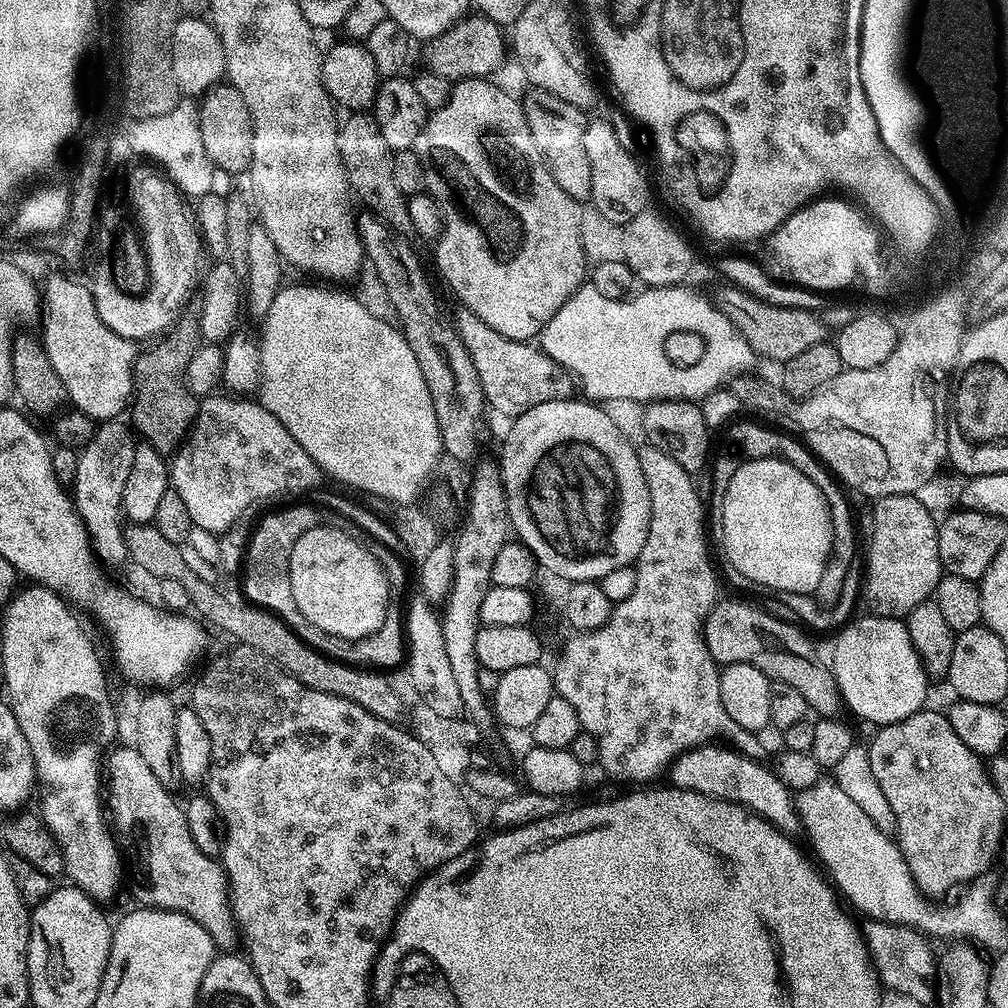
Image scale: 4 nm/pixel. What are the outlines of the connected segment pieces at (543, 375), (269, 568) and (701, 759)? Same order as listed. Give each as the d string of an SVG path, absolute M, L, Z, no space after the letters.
M468 308L457 309L454 327L462 338L462 346L466 346L466 354L470 354L470 362L474 362L474 370L478 370L478 382L482 382L482 394L491 411L493 408L507 418L515 418L542 402L566 400L573 395L572 378L535 343L506 338L498 334L498 330L490 330L490 326Z
M267 514L260 516L260 525L251 529L248 537L248 547L242 561L242 577L244 588L242 592L257 608L264 608L274 616L280 617L304 643L311 648L325 654L331 660L338 660L343 664L367 666L372 670L387 670L396 668L406 660L406 616L401 605L389 603L386 618L374 634L363 636L361 640L347 640L338 638L334 634L326 634L326 630L318 630L314 622L300 615L298 606L294 602L294 594L290 590L290 562L284 562L284 550L272 548L272 519Z
M716 742L702 744L683 752L670 765L671 783L678 788L691 792L701 792L707 796L716 796L720 800L728 800L732 804L741 804L744 808L769 820L772 825L785 834L800 832L802 823L796 812L794 793L780 780L775 771L772 772L759 760L751 760L731 746L721 746Z

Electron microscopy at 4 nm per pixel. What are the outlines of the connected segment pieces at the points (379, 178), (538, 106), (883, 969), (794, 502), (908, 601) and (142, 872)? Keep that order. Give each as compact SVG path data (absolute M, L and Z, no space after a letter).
M352 112L345 116L348 117L345 120L343 117L339 125L338 154L348 175L349 189L357 201L362 200L369 211L375 212L391 228L401 234L407 233L410 229L408 201L394 183L393 151L390 146L386 146L386 138L382 138L382 130L376 124L375 115Z
M532 88L522 96L526 122L530 126L530 134L534 134L534 142L538 142L538 150L542 150L544 161L548 164L550 174L554 174L554 182L570 194L570 198L584 202L592 195L590 186L590 158L586 156L586 128L589 117L585 109L570 106L542 88Z
M865 919L862 924L864 945L872 957L872 966L885 989L893 988L920 1004L932 1004L934 1000L934 985L938 980L938 960L932 956L929 941L920 932L901 924L891 924L881 920Z
M776 457L740 462L726 486L721 518L718 539L724 543L724 556L729 560L727 563L740 571L749 582L770 588L773 593L815 593L822 579L822 570L826 570L826 562L832 554L832 523L823 494L800 470Z
M894 494L881 496L872 508L872 537L868 540L868 572L862 576L862 596L868 599L869 613L889 616L895 620L907 618L910 610L935 593L942 575L938 558L937 521L931 512L919 501L916 494Z
M134 746L113 747L106 760L106 808L115 835L128 847L126 860L136 867L140 884L132 888L137 905L182 912L206 929L217 949L232 950L238 944L236 920L228 902L228 876L219 859L202 854L194 846L183 807L172 798L169 785L154 775Z

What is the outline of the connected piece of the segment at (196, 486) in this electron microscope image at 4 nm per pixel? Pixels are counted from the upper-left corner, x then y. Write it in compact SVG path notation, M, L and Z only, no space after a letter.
M213 394L203 397L199 401L196 410L196 420L193 422L184 443L176 449L170 460L170 488L182 498L183 505L186 506L186 513L191 520L191 527L202 527L202 529L215 534L225 532L231 524L237 523L241 519L240 511L243 508L250 507L251 504L258 503L259 500L268 500L271 496L292 496L288 498L300 498L303 497L300 496L303 492L314 491L320 483L325 483L326 480L324 471L316 465L314 458L310 458L310 454L306 454L306 450L302 450L302 446L298 446L298 442L294 442L290 430L286 430L286 426L282 426L282 422L278 422L278 418L274 418L274 414L270 414L270 410L266 410L263 403L255 402L256 404L251 404L248 398L232 399L227 395L224 396Z

